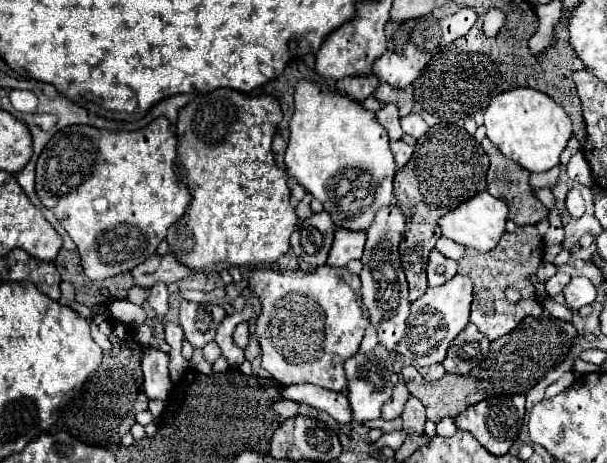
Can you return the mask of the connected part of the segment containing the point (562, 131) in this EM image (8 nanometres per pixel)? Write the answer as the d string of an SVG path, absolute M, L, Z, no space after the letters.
M529 87L511 89L493 97L485 109L485 129L491 143L505 157L517 161L529 171L547 171L559 165L559 155L573 137L573 125L565 109L549 95Z

